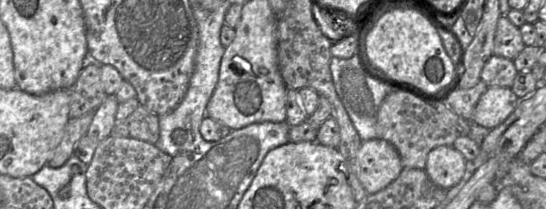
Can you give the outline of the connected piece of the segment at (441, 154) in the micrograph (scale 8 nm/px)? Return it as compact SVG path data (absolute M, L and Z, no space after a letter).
M438 146L429 152L424 171L432 183L449 190L461 181L466 164L464 156L452 146Z

